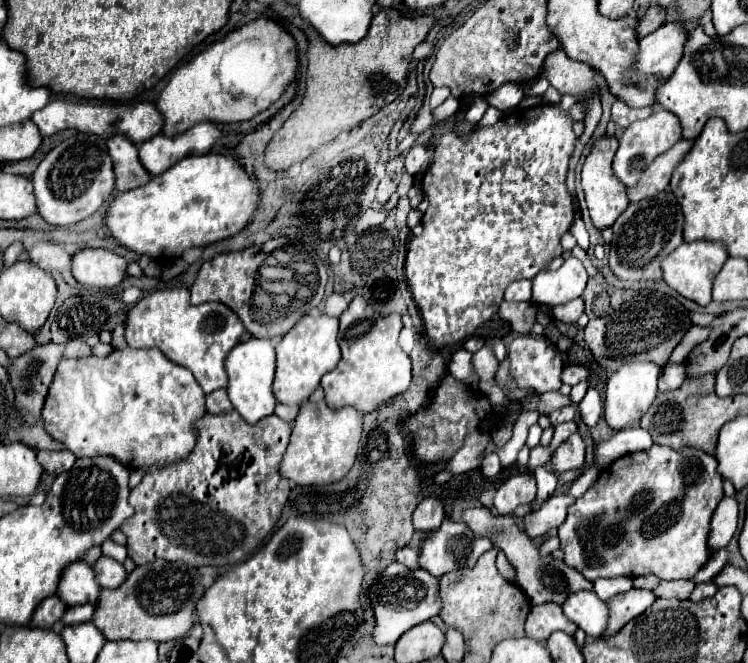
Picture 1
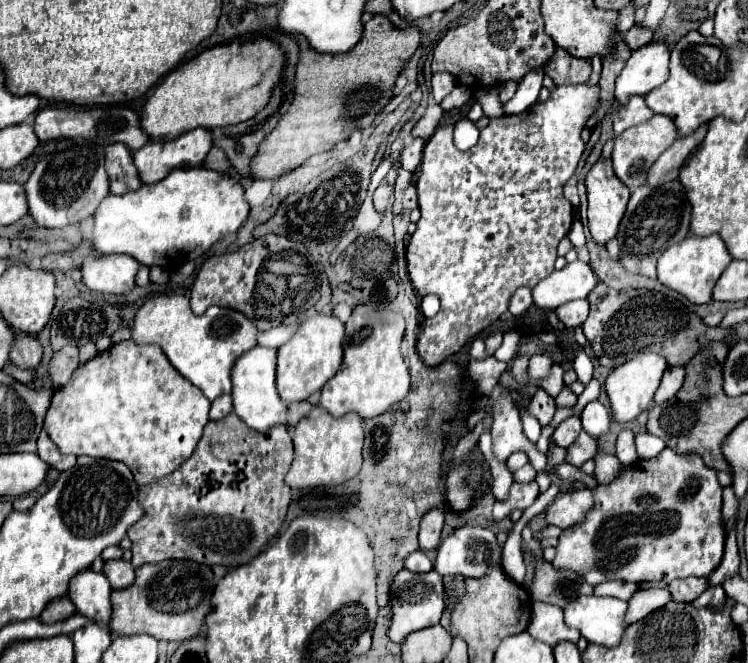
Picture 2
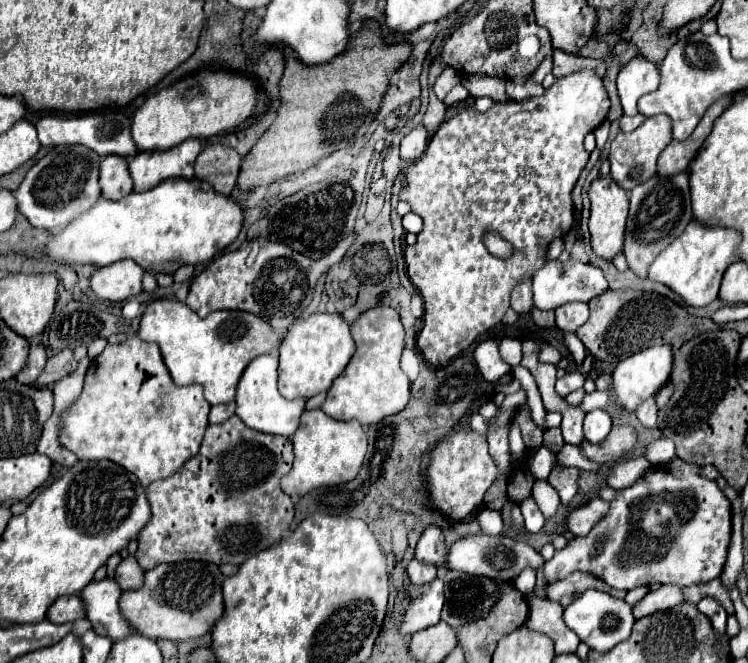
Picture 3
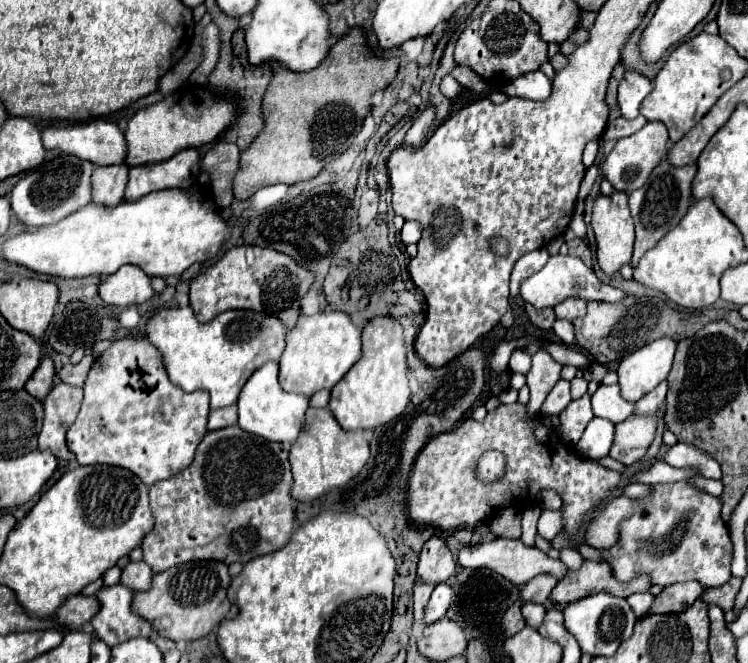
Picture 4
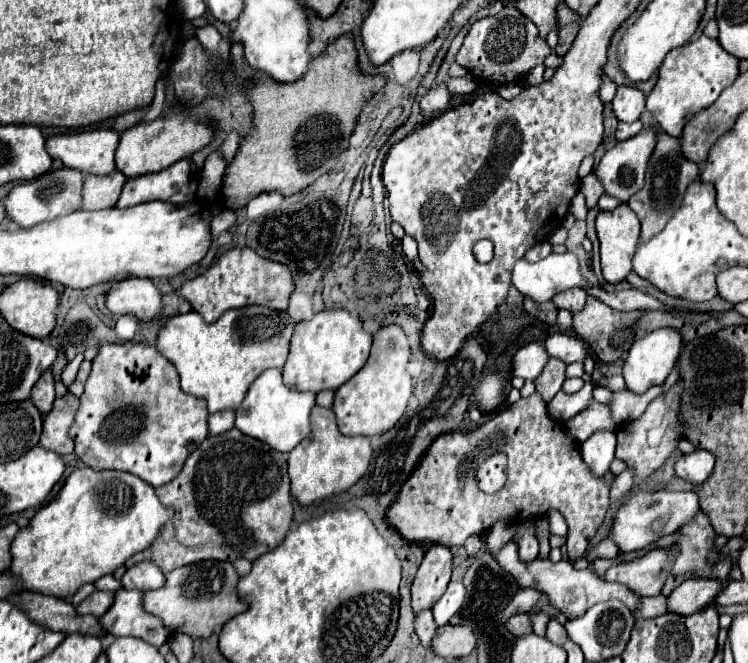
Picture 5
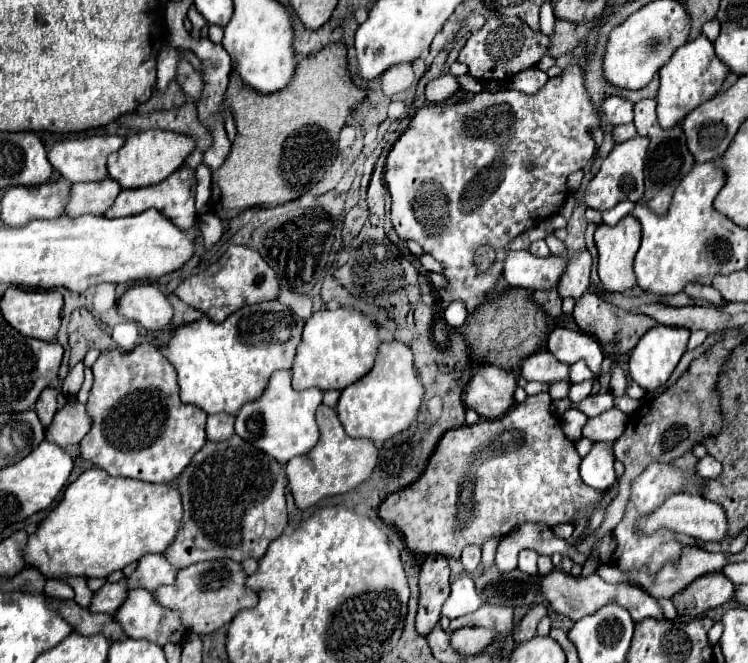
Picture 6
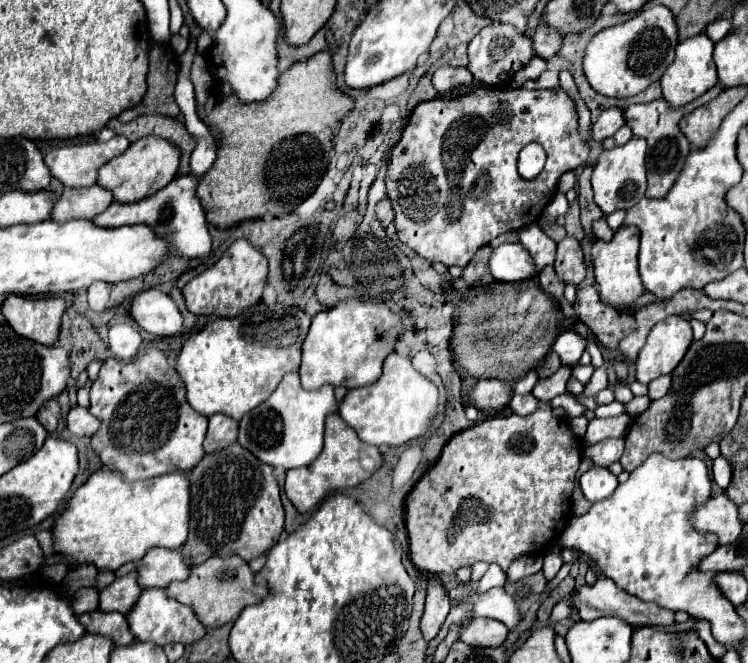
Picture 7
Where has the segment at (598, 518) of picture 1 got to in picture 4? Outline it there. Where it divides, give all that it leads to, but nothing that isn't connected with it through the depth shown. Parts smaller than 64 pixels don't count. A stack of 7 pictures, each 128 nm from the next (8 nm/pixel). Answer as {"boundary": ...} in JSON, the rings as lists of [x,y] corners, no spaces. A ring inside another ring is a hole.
{"boundary":[[[686,480],[676,484],[658,484],[652,494],[644,496],[644,512],[636,512],[636,516],[620,524],[620,544],[616,544],[616,548],[604,550],[604,556],[612,564],[612,570],[616,572],[616,578],[620,582],[632,580],[632,576],[648,572],[648,576],[652,576],[652,584],[660,586],[696,580],[706,588],[718,588],[730,580],[732,560],[728,526],[720,520],[720,500],[692,488]],[[536,576],[520,590],[520,602],[544,604],[544,600],[550,598],[550,592],[554,590],[554,586],[556,586],[556,580],[552,580],[552,576]]]}

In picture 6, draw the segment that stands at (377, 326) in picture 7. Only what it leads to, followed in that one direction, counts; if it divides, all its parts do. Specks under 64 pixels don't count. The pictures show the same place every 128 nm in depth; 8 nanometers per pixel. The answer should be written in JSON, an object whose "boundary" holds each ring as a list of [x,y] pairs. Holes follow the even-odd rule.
{"boundary":[[[354,308],[320,310],[306,320],[302,342],[298,344],[292,366],[292,386],[296,390],[344,390],[372,370],[380,344],[378,324],[370,314]]]}

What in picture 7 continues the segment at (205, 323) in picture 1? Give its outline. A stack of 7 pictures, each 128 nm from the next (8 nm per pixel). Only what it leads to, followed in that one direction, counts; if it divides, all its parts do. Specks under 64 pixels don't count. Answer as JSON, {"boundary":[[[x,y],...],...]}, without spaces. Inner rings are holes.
{"boundary":[[[256,304],[234,318],[216,318],[210,320],[204,330],[200,330],[194,338],[190,338],[176,360],[176,370],[186,384],[188,404],[200,412],[202,416],[226,414],[234,420],[242,420],[244,414],[254,410],[258,404],[268,400],[268,396],[276,390],[282,376],[288,372],[298,372],[302,358],[302,342],[310,330],[312,316],[296,306],[264,306]]]}

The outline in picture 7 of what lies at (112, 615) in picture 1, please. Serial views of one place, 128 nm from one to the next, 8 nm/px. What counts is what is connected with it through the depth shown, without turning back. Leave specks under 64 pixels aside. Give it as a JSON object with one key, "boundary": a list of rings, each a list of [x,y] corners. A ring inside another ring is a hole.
{"boundary":[[[212,556],[204,564],[192,566],[192,576],[182,582],[172,582],[166,592],[182,604],[192,606],[206,628],[216,628],[236,620],[246,606],[262,602],[268,596],[268,586],[254,582],[254,572],[250,570],[248,562],[240,560],[240,556]]]}

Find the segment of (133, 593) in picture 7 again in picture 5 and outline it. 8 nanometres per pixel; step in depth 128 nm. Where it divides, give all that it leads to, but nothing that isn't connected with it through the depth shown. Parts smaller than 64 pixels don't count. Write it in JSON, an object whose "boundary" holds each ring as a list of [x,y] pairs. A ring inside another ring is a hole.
{"boundary":[[[96,590],[78,606],[78,612],[80,614],[94,614],[96,618],[100,618],[100,616],[104,616],[104,612],[110,610],[112,602],[114,602],[114,594],[112,592]]]}

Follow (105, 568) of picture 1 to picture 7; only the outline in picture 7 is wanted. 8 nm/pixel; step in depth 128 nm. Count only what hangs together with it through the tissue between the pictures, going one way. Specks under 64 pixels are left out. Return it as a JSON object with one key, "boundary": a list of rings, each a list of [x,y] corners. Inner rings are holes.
{"boundary":[[[152,548],[140,562],[138,584],[142,588],[166,588],[174,580],[186,580],[192,566],[180,550]]]}

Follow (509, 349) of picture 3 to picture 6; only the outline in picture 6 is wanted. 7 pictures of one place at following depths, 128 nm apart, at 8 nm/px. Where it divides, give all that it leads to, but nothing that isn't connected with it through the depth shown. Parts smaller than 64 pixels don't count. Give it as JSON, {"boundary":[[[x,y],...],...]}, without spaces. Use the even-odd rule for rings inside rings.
{"boundary":[[[548,350],[536,352],[522,364],[522,376],[526,380],[540,380],[540,382],[570,382],[570,366],[558,362]]]}

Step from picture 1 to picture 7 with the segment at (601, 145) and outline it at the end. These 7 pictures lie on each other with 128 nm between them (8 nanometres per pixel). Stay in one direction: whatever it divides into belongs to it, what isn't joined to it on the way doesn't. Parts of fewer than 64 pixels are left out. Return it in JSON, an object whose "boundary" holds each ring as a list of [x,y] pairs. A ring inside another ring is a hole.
{"boundary":[[[620,228],[614,232],[614,238],[608,244],[602,240],[594,242],[592,266],[600,292],[600,302],[604,306],[614,306],[614,308],[632,306],[644,294],[644,284],[638,274],[638,240],[640,240],[638,228]]]}

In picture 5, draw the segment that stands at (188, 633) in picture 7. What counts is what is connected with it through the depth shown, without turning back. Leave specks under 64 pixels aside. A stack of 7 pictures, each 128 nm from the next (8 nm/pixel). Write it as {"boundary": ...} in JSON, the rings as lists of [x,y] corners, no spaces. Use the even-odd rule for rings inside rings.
{"boundary":[[[120,588],[112,608],[104,614],[104,618],[100,618],[100,624],[104,624],[108,634],[142,638],[154,646],[166,644],[172,636],[158,616],[144,610],[140,590]]]}

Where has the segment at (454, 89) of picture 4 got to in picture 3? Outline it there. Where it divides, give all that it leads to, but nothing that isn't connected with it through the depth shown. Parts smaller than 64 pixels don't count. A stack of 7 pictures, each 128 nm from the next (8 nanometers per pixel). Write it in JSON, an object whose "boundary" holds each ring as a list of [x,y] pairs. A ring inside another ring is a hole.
{"boundary":[[[446,66],[446,70],[438,76],[438,80],[436,80],[436,84],[434,84],[436,96],[438,96],[440,100],[444,100],[444,96],[446,96],[458,82],[460,82],[460,74],[458,74],[454,68]]]}

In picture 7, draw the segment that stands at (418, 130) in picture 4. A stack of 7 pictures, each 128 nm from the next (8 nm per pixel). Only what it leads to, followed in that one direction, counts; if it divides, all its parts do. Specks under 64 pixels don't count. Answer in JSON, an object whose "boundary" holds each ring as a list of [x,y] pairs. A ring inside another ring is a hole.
{"boundary":[[[442,66],[434,72],[432,84],[438,92],[446,92],[450,88],[462,86],[462,84],[472,84],[472,74],[468,68],[454,68],[454,66]]]}

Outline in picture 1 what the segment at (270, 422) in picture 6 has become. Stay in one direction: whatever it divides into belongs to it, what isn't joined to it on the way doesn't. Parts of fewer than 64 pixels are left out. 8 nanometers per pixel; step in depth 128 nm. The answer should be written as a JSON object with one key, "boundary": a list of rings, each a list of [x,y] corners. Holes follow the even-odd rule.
{"boundary":[[[252,338],[248,342],[240,342],[224,362],[228,372],[228,396],[238,410],[238,414],[248,422],[256,424],[258,420],[274,414],[276,396],[272,394],[272,380],[274,380],[274,346],[268,338]]]}

